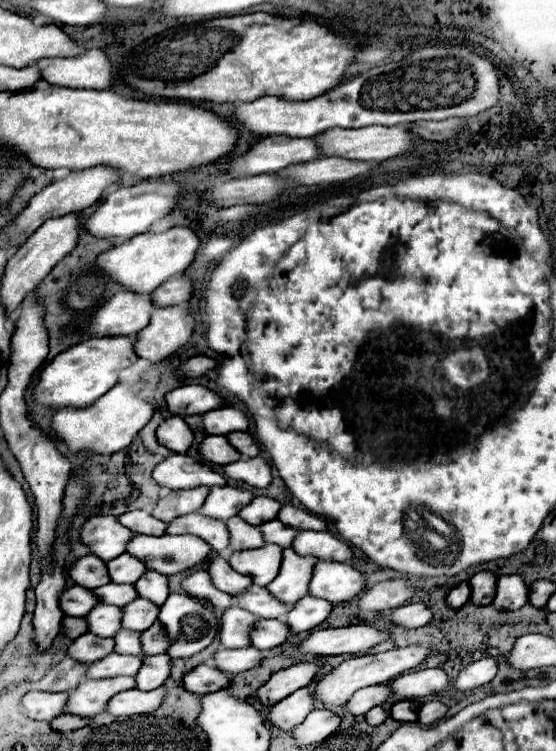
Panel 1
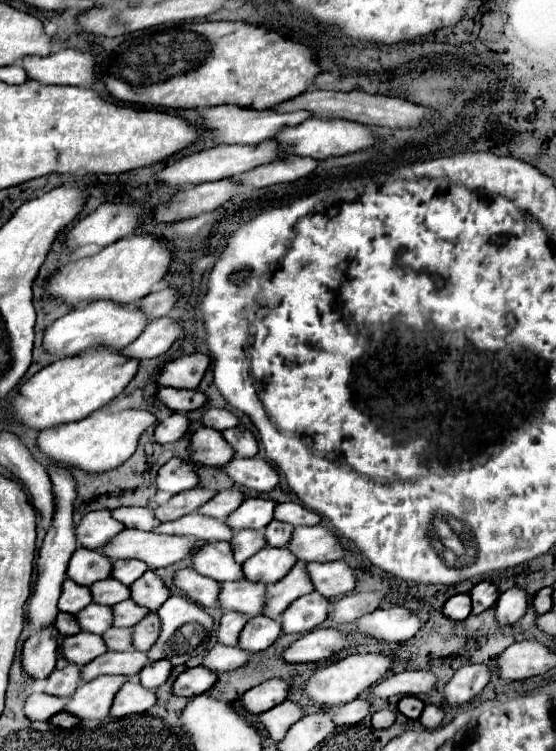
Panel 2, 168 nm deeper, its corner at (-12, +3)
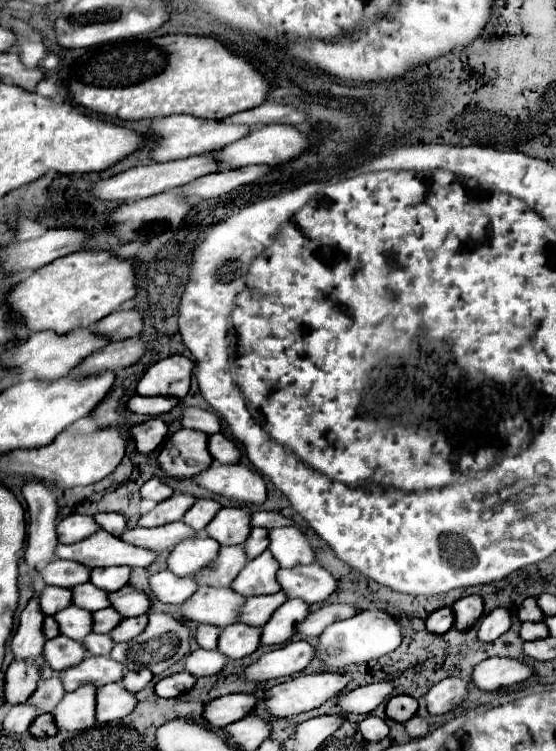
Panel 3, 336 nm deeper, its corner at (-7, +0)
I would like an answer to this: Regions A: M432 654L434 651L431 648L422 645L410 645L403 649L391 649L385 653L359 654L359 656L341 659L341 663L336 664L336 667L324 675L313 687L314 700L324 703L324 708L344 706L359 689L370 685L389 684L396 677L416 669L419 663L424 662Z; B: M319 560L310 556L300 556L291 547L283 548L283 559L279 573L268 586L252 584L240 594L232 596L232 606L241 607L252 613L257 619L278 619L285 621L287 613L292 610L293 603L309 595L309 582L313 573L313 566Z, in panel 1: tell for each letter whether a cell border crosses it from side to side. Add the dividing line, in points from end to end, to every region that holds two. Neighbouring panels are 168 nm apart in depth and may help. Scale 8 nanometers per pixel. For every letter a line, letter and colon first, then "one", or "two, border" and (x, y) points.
A: one
B: two, border (264, 588), (278, 600), (292, 605)

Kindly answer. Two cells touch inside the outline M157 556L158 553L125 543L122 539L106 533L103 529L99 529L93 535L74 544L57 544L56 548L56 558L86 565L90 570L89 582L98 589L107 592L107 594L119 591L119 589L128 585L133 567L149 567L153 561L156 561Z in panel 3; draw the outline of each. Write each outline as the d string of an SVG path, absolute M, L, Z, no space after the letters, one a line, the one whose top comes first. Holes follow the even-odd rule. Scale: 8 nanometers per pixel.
M99 529L93 535L82 539L82 541L77 541L74 544L57 544L56 548L56 558L76 561L81 565L86 565L89 570L111 566L127 566L129 568L149 567L153 561L156 561L157 556L158 553L125 543L122 539L106 533L103 529Z
M111 566L90 570L89 582L107 594L119 591L128 585L132 568L127 566Z

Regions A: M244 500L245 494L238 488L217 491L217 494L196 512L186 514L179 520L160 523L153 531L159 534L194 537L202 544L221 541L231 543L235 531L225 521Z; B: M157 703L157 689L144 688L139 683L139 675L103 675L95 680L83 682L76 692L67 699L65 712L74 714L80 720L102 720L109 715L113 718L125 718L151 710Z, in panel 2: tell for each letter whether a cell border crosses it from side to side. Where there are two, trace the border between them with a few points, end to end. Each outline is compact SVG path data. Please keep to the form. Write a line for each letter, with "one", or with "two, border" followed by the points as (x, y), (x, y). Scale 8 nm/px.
A: two, border (196, 511), (210, 516), (224, 521)
B: two, border (138, 683), (128, 680), (116, 692), (109, 710), (110, 714)

